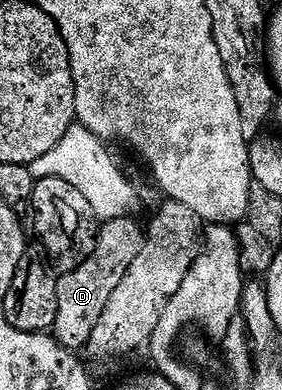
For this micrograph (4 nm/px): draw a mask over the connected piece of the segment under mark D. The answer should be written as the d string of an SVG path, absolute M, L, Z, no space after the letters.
M129 217L102 223L99 227L99 239L89 260L85 260L85 264L81 264L76 270L66 271L58 279L57 320L53 337L66 350L79 352L82 346L84 349L90 343L93 328L97 328L97 320L101 320L105 304L109 304L109 296L113 296L125 272L129 272L129 264L137 260L143 247L145 230L135 221L134 217Z

